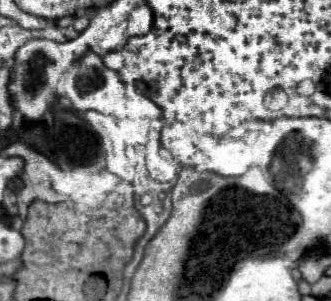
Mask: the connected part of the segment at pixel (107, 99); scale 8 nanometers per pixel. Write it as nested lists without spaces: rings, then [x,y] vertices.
[[[89,52],[71,66],[71,70],[65,74],[65,78],[59,84],[59,94],[67,96],[77,112],[97,110],[113,118],[127,118],[127,98],[129,96],[125,92],[125,82],[119,78],[117,72],[105,68],[105,64],[101,62],[97,54]]]

